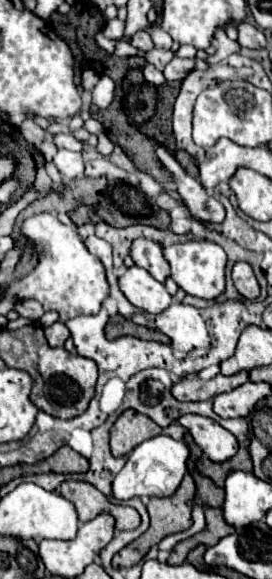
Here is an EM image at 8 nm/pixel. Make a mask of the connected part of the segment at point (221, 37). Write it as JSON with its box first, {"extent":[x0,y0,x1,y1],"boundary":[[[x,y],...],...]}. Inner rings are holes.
{"extent":[206,27,240,64],"boundary":[[[218,27],[216,35],[214,35],[214,41],[216,41],[216,53],[206,59],[208,64],[218,63],[218,61],[222,61],[224,57],[228,57],[230,53],[236,53],[236,51],[240,49],[240,45],[238,45],[236,41],[228,39],[228,35],[224,33],[222,27]]]}

